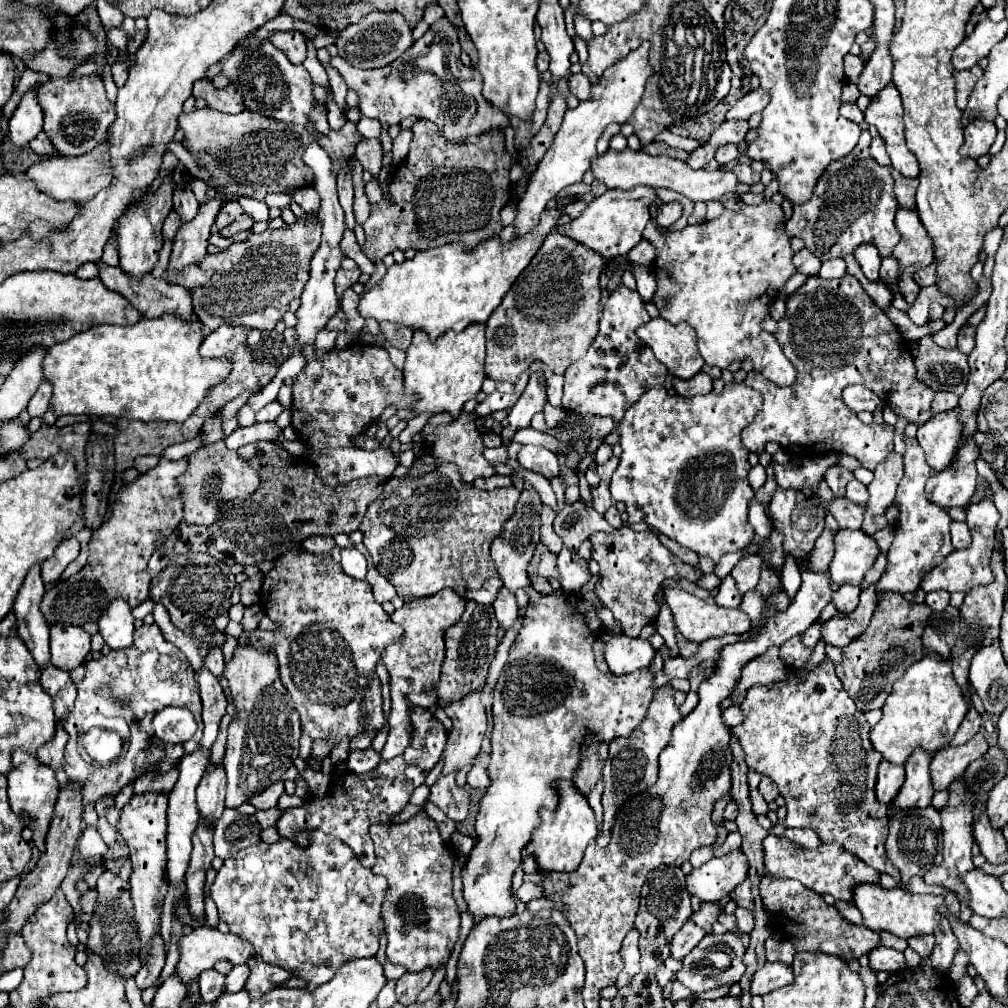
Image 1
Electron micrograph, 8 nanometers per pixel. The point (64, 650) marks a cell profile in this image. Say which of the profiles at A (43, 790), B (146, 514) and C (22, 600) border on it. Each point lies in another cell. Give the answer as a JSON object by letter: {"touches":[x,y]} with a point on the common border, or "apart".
{"A":"apart","B":{"touches":[65,625]},"C":{"touches":[48,644]}}

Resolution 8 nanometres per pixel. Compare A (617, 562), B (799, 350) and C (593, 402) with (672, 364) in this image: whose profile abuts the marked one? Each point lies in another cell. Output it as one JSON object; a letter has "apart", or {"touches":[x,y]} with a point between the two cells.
{"A":"apart","B":"apart","C":{"touches":[649,346]}}

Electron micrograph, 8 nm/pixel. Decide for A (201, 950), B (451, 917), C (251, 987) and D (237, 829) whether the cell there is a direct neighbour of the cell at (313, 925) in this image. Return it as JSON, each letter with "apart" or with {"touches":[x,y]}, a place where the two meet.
{"A":{"touches":[244,940]},"B":{"touches":[384,897]},"C":{"touches":[273,964]},"D":{"touches":[241,850]}}

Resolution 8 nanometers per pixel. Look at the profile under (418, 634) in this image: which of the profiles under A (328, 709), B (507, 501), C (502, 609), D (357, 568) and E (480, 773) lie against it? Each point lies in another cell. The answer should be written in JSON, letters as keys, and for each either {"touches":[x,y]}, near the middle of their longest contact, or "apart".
{"A":{"touches":[395,640]},"B":{"touches":[437,592]},"C":"apart","D":"apart","E":"apart"}

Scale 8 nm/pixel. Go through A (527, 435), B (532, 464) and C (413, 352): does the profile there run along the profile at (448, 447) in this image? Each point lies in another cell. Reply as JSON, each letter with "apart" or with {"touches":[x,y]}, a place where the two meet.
{"A":"apart","B":"apart","C":{"touches":[449,413]}}

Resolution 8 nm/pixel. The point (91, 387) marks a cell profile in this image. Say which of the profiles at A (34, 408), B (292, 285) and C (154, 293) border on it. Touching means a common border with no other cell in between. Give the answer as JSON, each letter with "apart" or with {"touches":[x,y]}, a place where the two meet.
{"A":{"touches":[52,390]},"B":{"touches":[200,322]},"C":{"touches":[169,313]}}

